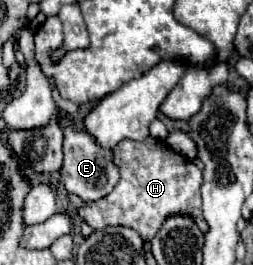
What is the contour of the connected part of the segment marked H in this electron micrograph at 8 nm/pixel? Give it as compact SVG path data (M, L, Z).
M147 138L141 142L123 140L113 148L115 164L119 164L121 180L113 188L111 194L103 196L103 200L87 202L77 210L79 218L87 222L93 230L105 230L107 226L127 226L137 230L143 236L143 242L149 242L165 218L173 214L193 216L199 230L207 232L207 222L201 212L201 168L195 166L189 158L177 154L167 148L163 140Z

